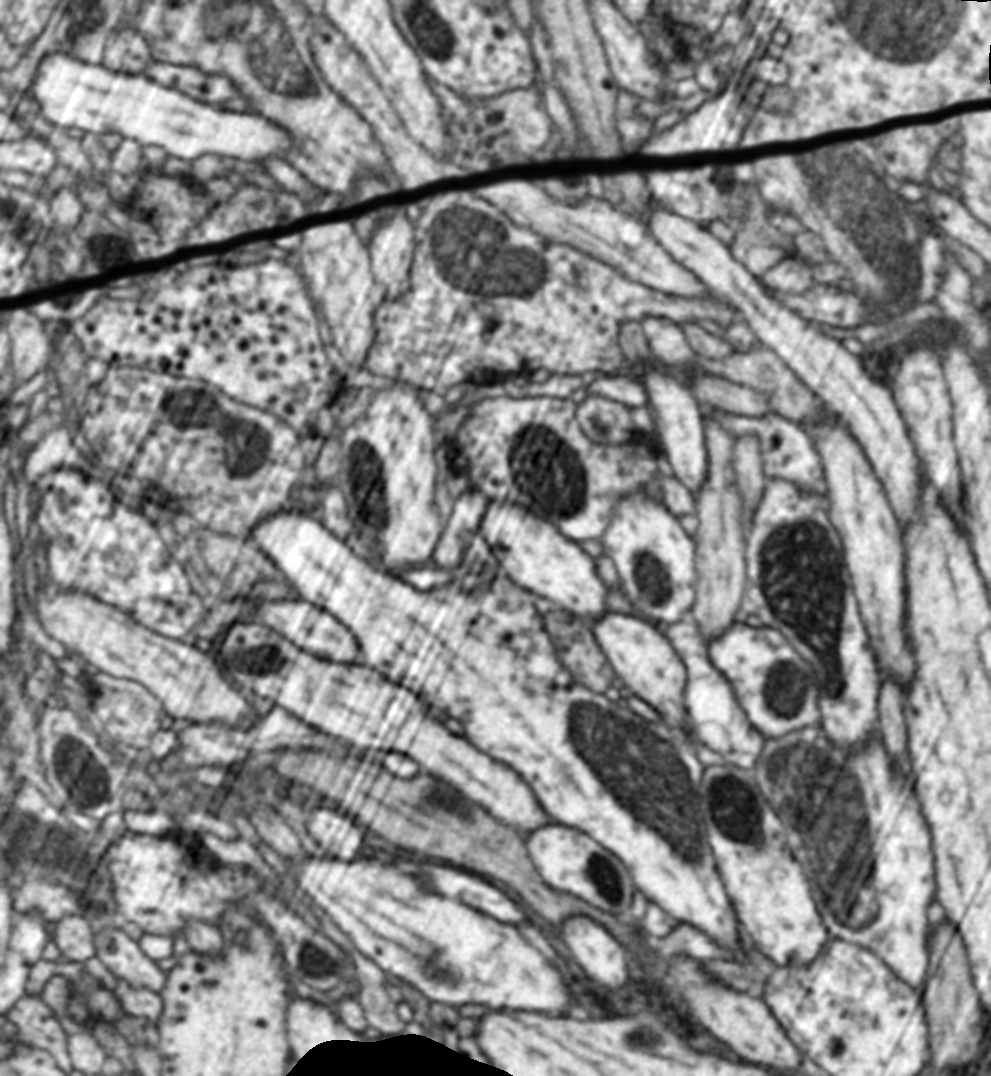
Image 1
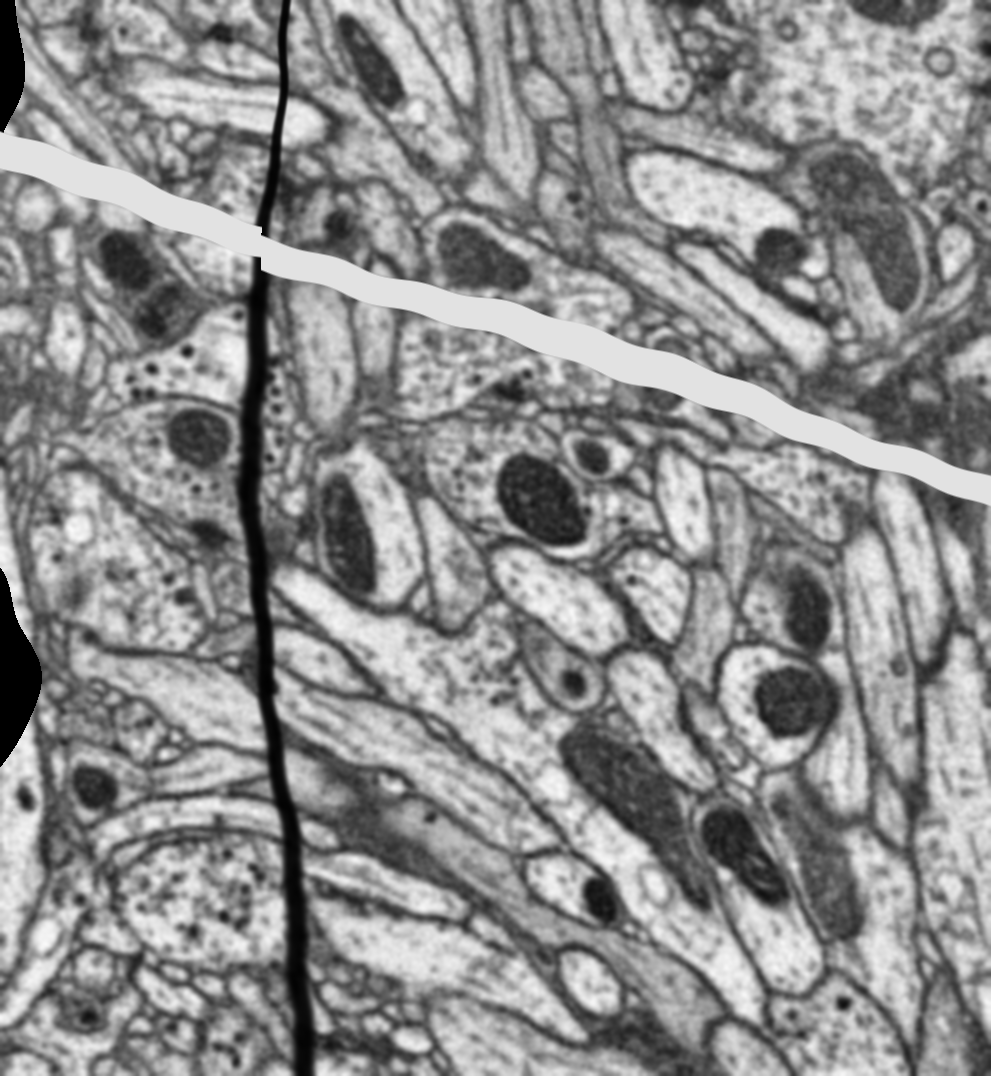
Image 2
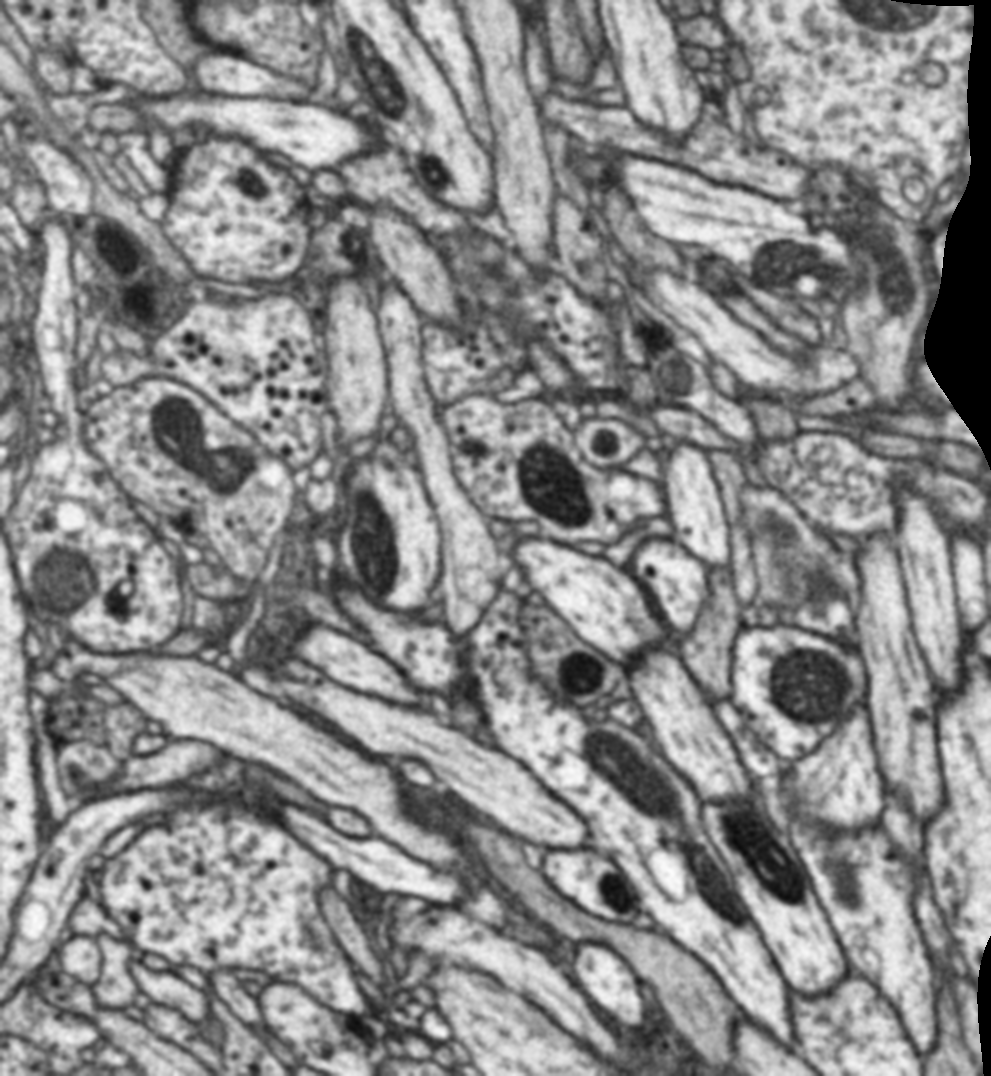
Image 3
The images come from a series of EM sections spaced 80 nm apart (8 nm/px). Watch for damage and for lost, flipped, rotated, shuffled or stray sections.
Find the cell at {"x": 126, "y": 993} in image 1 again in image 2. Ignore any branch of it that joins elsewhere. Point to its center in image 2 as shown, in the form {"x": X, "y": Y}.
{"x": 180, "y": 1033}

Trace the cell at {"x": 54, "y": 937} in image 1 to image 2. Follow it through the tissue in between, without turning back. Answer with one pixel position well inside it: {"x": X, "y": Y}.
{"x": 94, "y": 965}

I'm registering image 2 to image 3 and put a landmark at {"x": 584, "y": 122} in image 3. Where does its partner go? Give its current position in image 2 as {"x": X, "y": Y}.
{"x": 573, "y": 110}

